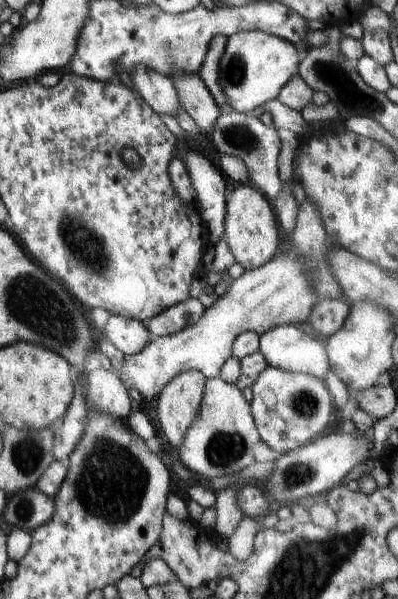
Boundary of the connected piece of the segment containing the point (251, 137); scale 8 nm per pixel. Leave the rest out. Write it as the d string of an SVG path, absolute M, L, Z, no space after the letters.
M235 110L222 112L211 132L211 141L221 155L235 156L245 162L249 178L267 199L272 202L279 195L281 181L277 171L277 156L281 145L277 130L272 125L267 126L259 118Z

